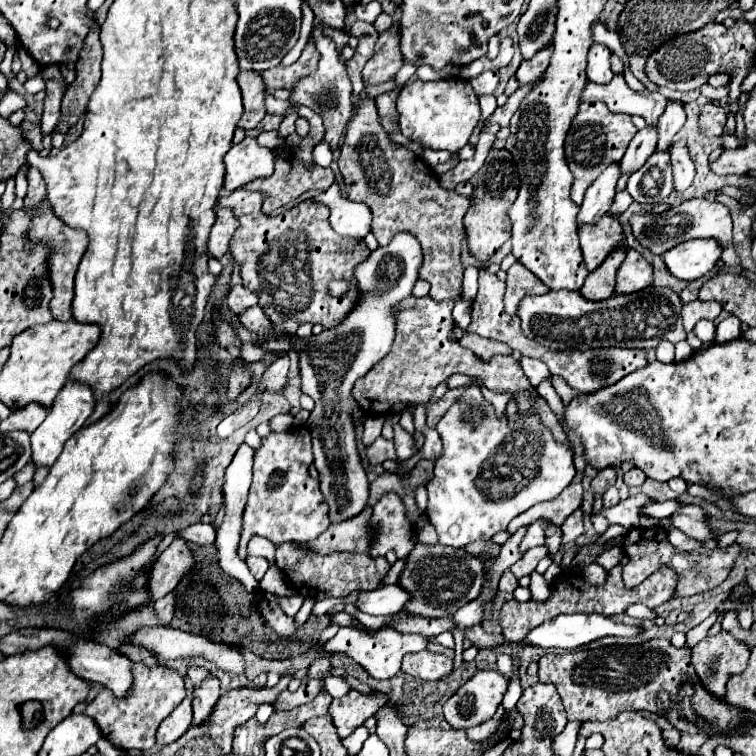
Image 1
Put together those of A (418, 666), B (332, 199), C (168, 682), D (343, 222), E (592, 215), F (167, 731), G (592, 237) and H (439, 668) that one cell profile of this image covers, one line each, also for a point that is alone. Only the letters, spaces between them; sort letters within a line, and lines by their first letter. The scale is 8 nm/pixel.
A H
B D
C
E
F
G

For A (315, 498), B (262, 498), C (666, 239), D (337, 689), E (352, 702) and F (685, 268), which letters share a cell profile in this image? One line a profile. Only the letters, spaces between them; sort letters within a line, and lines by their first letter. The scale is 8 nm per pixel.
A B
C
D
E
F

